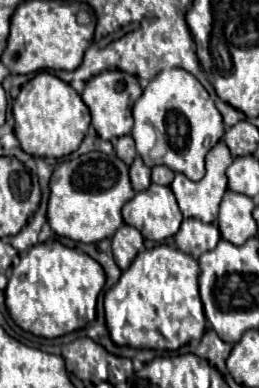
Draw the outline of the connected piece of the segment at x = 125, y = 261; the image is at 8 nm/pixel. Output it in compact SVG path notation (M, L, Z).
M122 225L112 237L112 253L122 271L126 271L138 251L144 247L142 233L132 225Z

